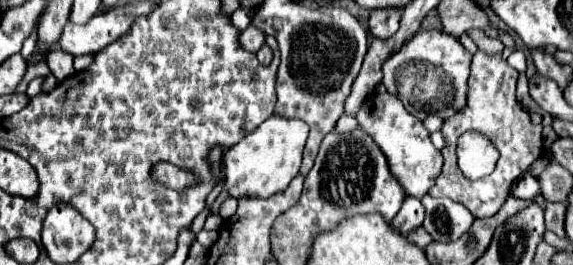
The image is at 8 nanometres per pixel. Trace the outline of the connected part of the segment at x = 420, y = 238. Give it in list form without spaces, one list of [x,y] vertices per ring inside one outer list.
[[[421,227],[421,229],[415,229],[413,233],[409,233],[409,243],[415,243],[419,249],[425,249],[429,243],[433,243],[433,239],[431,239],[431,235]]]

